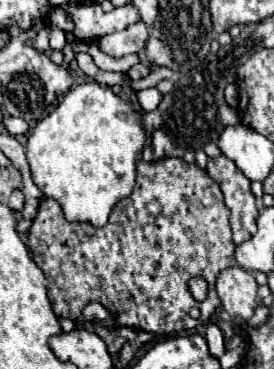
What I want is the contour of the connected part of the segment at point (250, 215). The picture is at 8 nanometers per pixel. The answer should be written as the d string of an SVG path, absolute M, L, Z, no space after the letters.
M210 158L206 172L220 184L226 206L230 210L232 224L232 240L234 244L242 244L256 232L256 216L258 210L254 206L254 194L250 190L250 180L226 158Z

